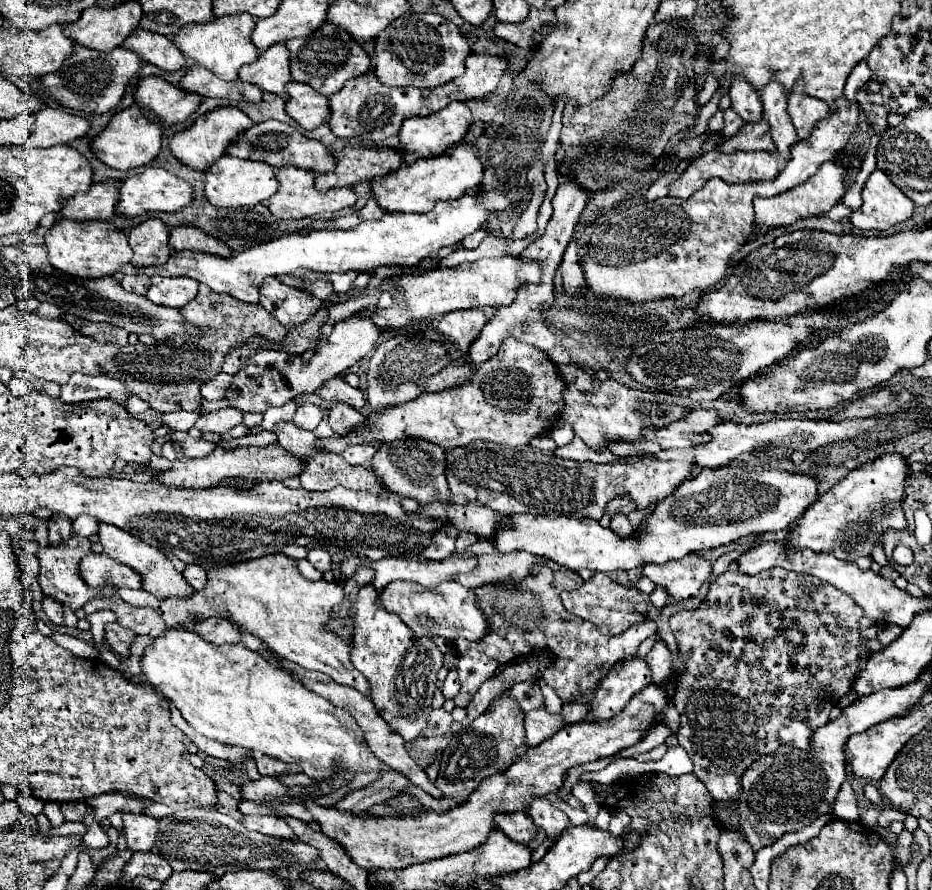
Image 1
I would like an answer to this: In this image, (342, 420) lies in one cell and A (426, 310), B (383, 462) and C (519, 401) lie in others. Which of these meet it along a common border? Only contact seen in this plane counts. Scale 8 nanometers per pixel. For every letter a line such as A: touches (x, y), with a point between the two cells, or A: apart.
A: apart
B: apart
C: touches (357, 429)

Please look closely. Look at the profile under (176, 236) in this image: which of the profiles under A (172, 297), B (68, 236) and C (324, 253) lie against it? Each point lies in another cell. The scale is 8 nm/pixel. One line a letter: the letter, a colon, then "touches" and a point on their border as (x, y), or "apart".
A: apart
B: apart
C: touches (202, 252)

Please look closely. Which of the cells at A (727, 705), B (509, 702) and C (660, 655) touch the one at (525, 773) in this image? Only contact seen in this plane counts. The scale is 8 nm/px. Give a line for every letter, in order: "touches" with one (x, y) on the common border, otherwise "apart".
A: touches (677, 679)
B: touches (470, 794)
C: touches (668, 678)

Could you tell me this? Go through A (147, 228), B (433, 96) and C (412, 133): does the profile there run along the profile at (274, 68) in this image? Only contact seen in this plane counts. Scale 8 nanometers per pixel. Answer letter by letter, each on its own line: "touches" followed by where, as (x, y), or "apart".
A: apart
B: apart
C: apart

